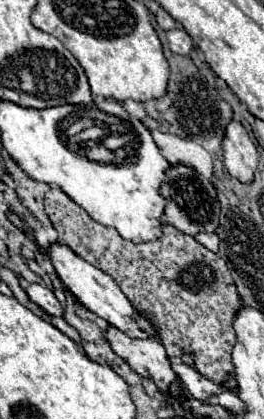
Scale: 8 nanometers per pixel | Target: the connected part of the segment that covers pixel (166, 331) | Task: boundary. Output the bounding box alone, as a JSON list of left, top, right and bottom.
[45,187,243,383]

